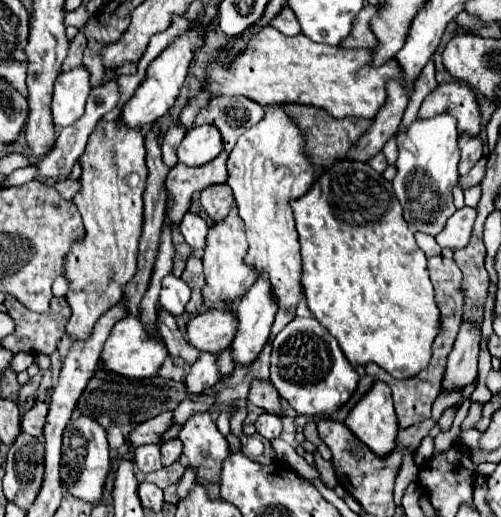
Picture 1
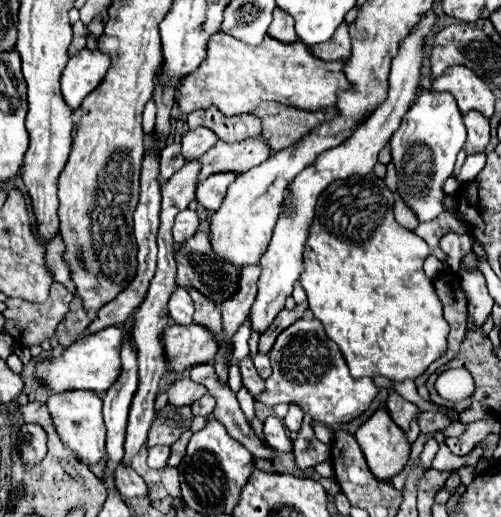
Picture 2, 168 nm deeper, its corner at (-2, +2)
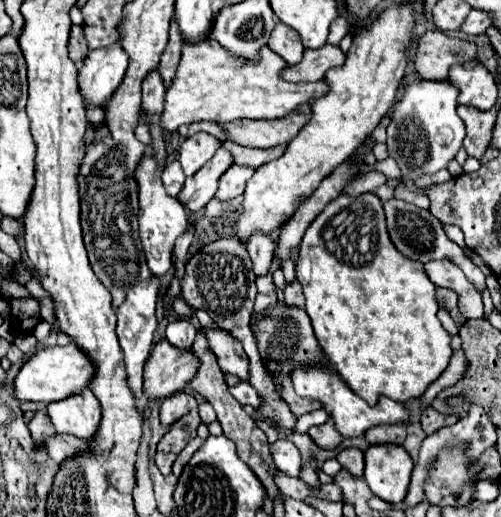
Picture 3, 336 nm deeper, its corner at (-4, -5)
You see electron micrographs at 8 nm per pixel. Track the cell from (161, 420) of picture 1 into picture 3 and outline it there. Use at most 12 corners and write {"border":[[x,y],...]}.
{"border":[[198,409],[172,423],[158,451],[180,453],[200,425]]}

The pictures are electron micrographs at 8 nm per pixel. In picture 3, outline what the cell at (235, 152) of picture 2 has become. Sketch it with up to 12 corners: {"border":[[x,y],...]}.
{"border":[[224,143],[236,165],[260,167],[278,159],[286,145],[270,149]]}

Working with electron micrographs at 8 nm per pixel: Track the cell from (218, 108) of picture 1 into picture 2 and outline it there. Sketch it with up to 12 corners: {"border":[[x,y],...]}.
{"border":[[218,108],[196,110],[188,128],[206,126],[224,142],[262,138],[254,114],[224,116]]}

